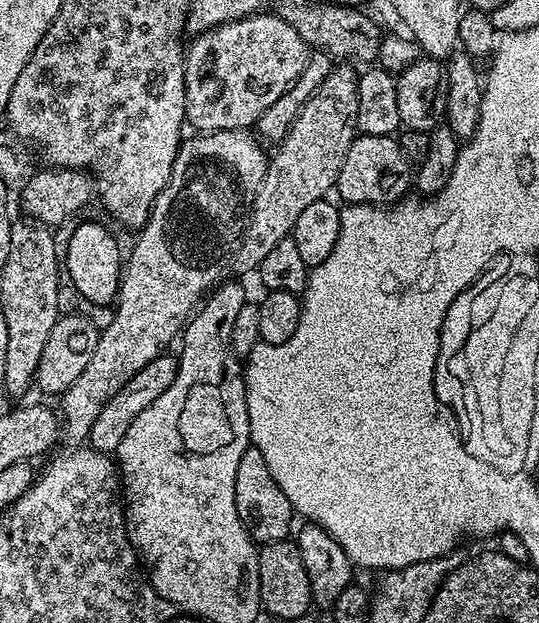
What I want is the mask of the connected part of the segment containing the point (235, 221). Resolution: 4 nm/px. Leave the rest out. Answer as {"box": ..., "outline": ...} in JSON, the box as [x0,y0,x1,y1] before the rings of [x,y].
{"box":[58,128,268,449],"outline":[[[238,128],[228,132],[191,135],[180,144],[169,182],[155,199],[151,216],[138,233],[139,241],[131,248],[131,257],[128,260],[126,257],[117,303],[113,308],[115,321],[100,331],[97,350],[93,350],[89,366],[81,370],[81,378],[77,378],[77,382],[73,382],[73,386],[69,386],[69,390],[62,393],[63,414],[61,410],[58,443],[64,449],[84,447],[88,443],[97,414],[101,414],[101,406],[105,406],[105,402],[109,402],[109,398],[113,398],[113,394],[117,394],[117,390],[121,390],[121,386],[125,386],[125,382],[129,382],[129,378],[133,378],[137,370],[149,366],[159,356],[164,355],[166,348],[163,347],[174,336],[176,339],[182,333],[189,317],[198,309],[204,297],[220,283],[219,275],[223,271],[226,273],[229,268],[228,257],[243,239],[255,195],[267,173],[268,153],[263,153],[264,145],[251,130]]]}

